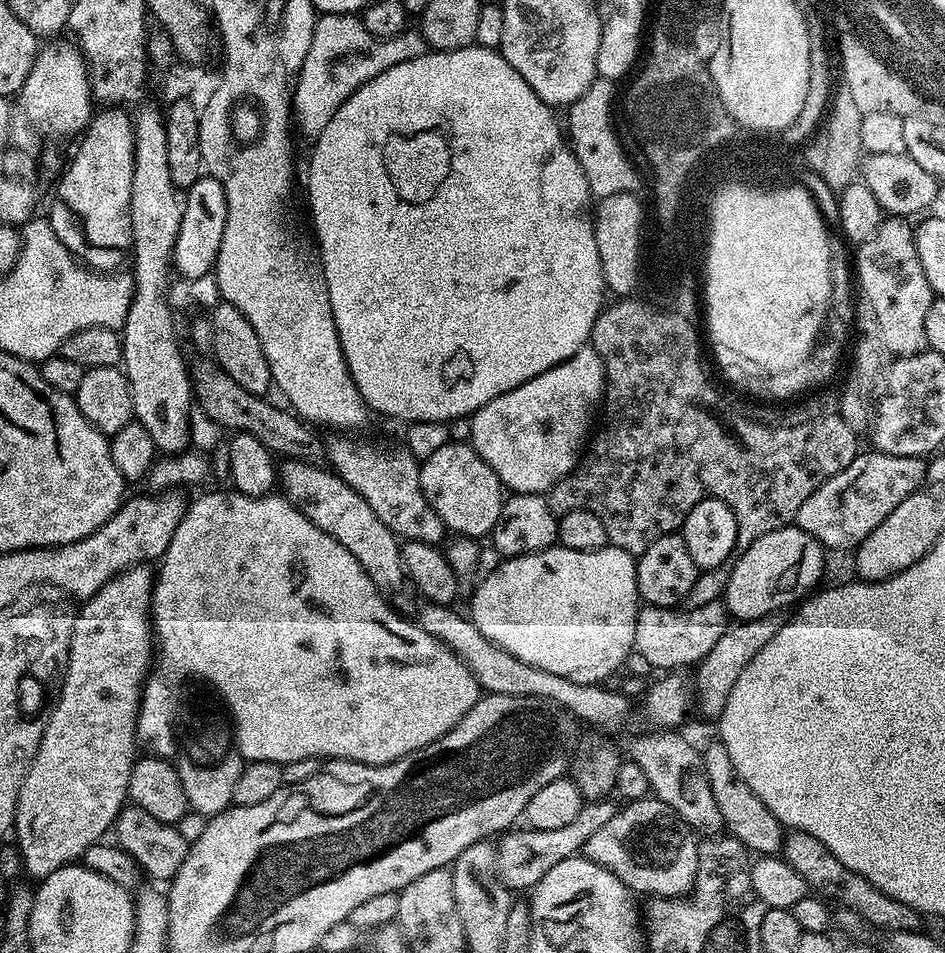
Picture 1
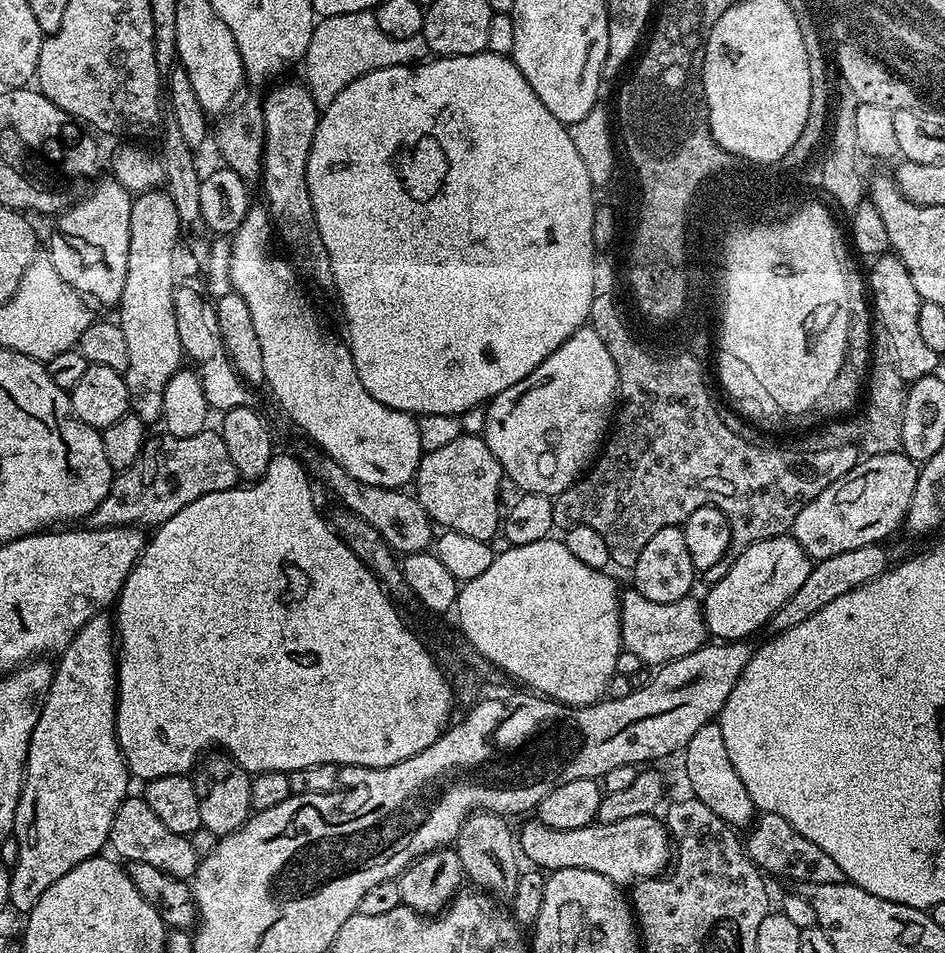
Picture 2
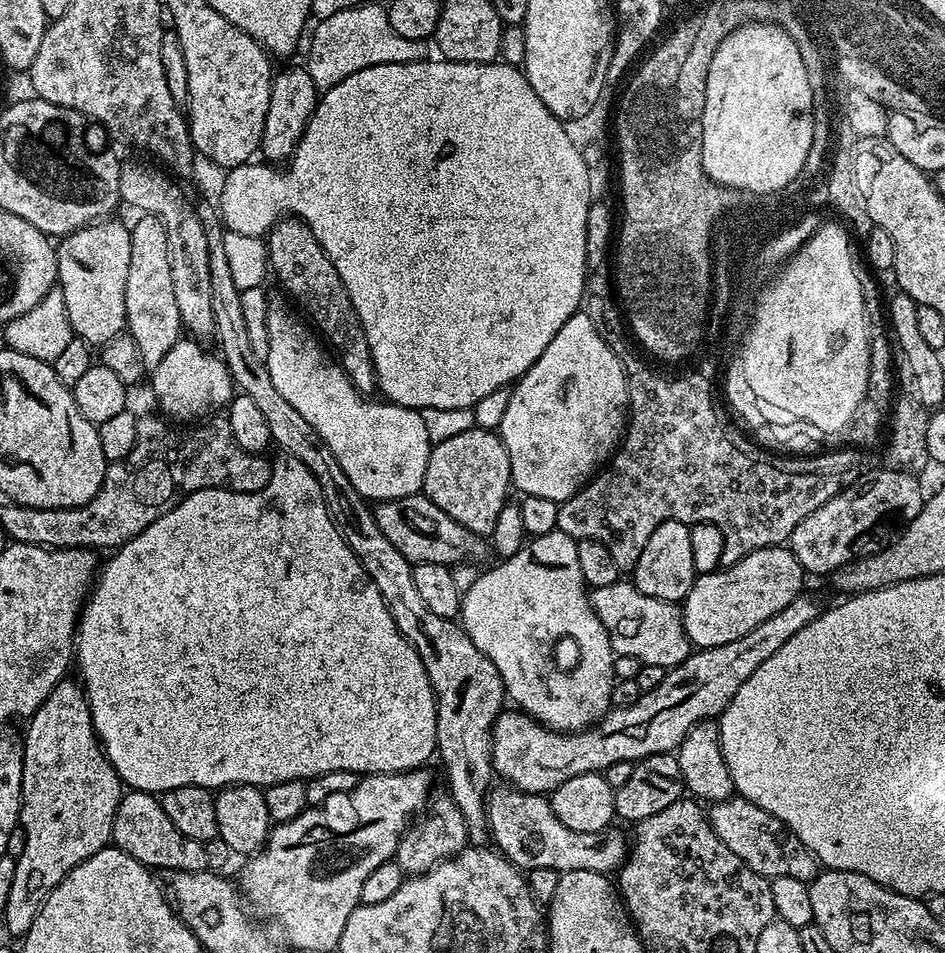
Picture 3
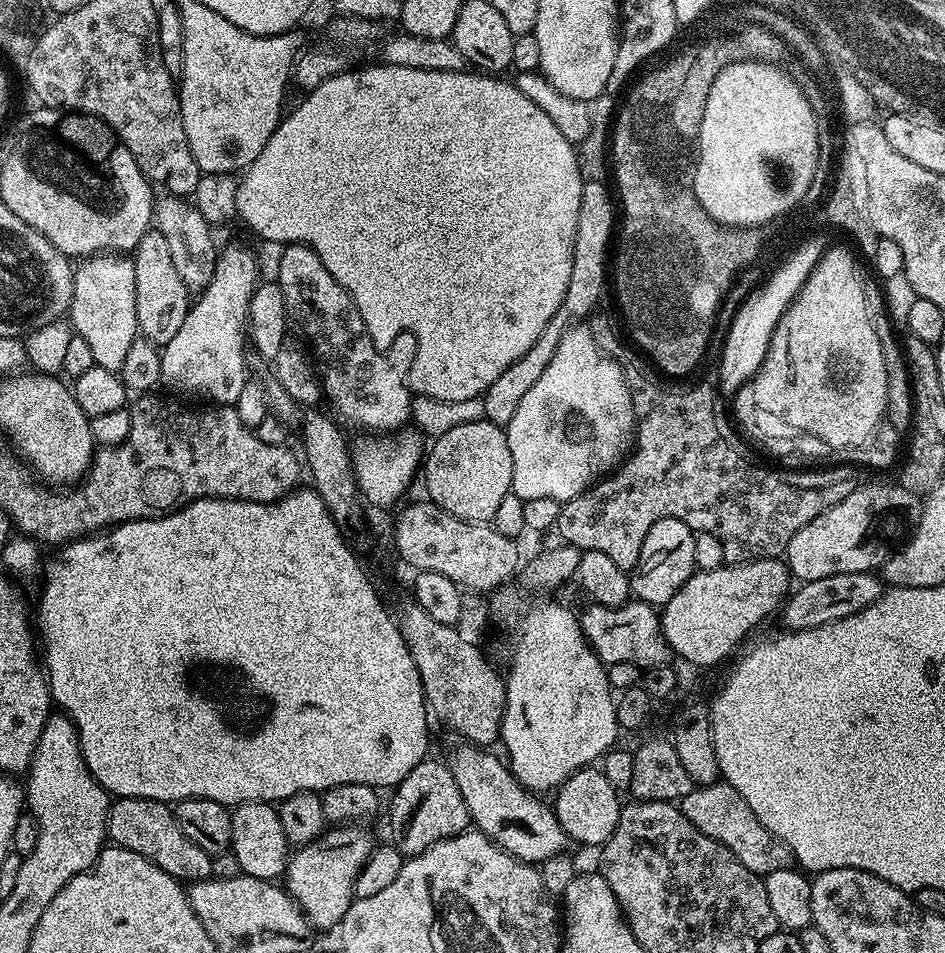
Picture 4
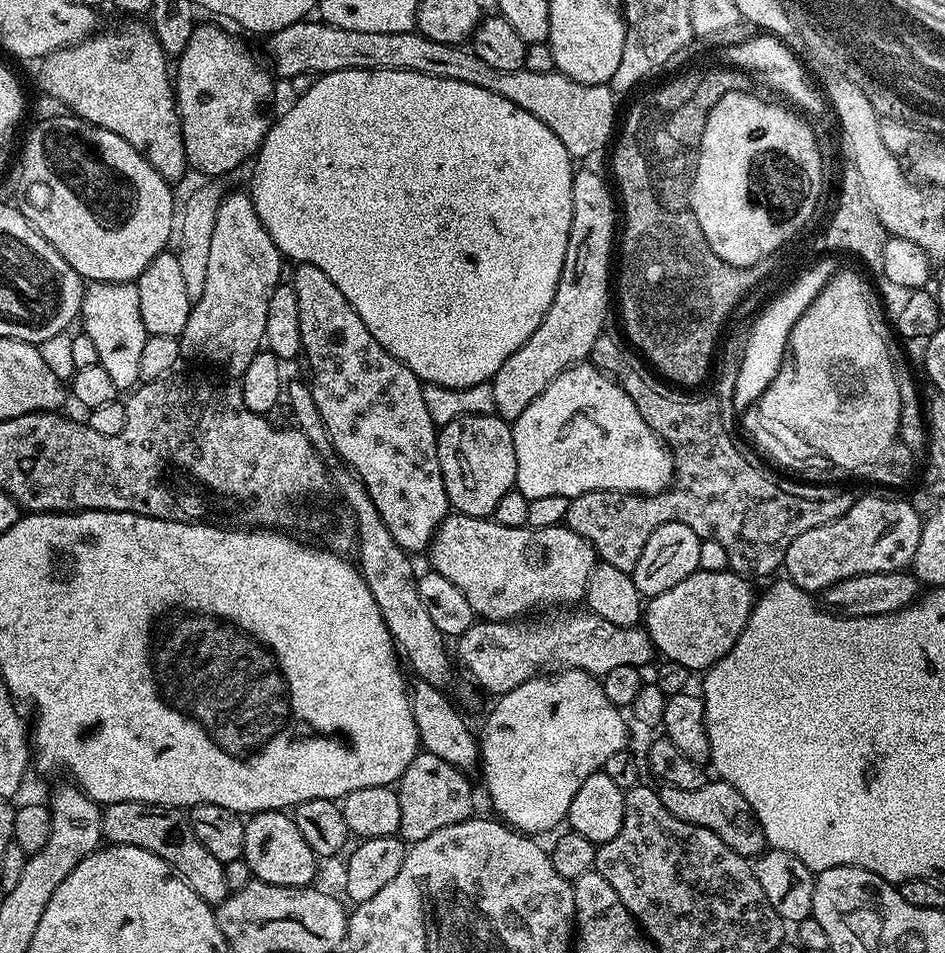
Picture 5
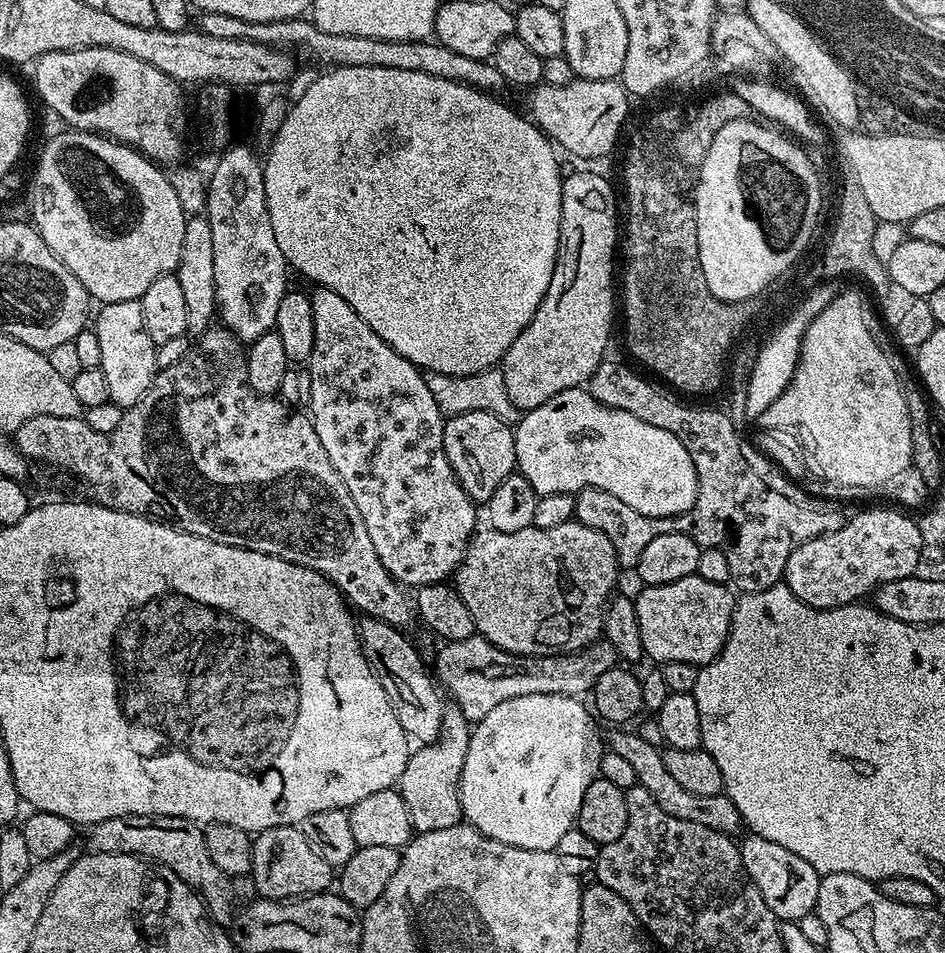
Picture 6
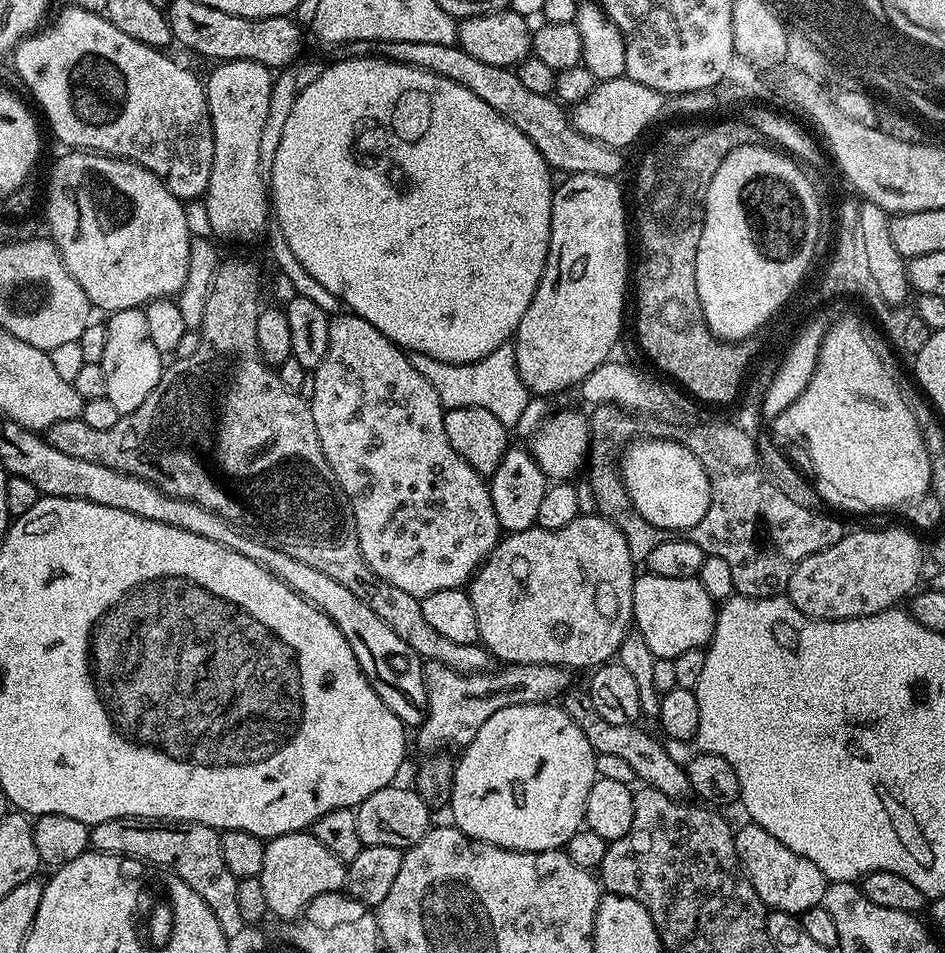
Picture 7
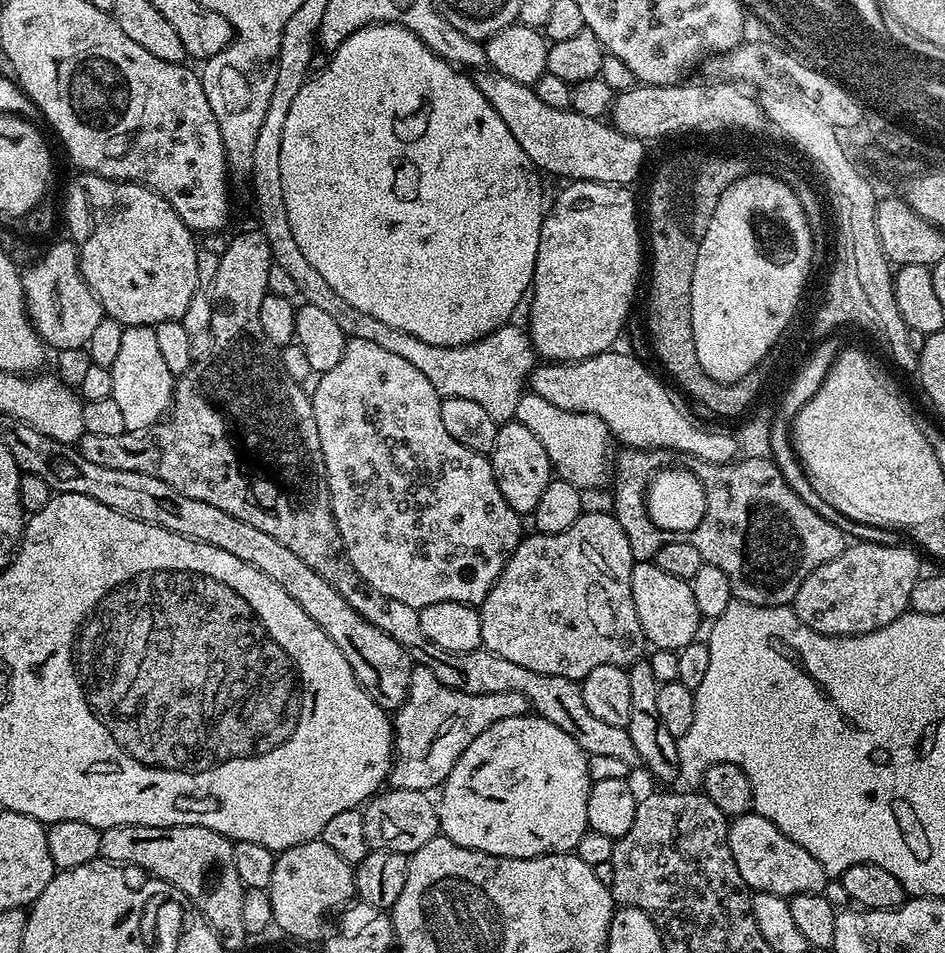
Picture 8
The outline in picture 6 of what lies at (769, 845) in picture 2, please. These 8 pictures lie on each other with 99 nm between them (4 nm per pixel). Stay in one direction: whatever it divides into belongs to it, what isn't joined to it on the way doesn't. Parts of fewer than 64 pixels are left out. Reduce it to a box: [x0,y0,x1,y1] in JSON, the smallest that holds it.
[607,730,742,837]

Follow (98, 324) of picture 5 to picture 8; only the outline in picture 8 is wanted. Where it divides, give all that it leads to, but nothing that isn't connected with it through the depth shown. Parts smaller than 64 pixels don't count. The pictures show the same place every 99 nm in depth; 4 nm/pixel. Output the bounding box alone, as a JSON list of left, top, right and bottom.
[112,325,174,432]

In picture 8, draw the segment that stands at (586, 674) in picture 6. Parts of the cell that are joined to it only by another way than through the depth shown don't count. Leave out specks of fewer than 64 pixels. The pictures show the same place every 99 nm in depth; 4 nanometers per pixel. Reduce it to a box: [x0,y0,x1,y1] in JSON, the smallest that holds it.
[390,667,526,792]

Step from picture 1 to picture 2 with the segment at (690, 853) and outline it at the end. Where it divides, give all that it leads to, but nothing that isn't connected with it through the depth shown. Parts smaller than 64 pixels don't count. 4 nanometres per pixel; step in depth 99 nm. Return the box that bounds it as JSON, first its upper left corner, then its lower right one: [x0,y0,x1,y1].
[518,815,674,886]

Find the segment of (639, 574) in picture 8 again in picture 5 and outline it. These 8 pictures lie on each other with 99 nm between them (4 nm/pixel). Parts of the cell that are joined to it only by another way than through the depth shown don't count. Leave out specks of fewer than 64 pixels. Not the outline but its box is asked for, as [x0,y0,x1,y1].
[642,570,756,670]

